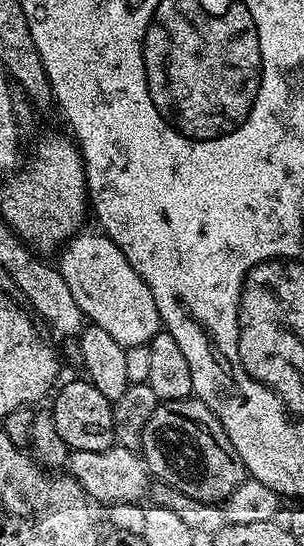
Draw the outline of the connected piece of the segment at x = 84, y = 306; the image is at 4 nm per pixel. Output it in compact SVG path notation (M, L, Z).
M79 234L73 237L61 249L62 257L56 260L58 273L64 282L68 282L68 290L72 290L76 306L80 306L83 317L89 323L112 334L112 338L116 338L124 349L149 345L163 327L156 310L156 298L152 298L152 290L148 290L144 278L136 274L132 262L128 262L120 246L104 234L97 235Z

